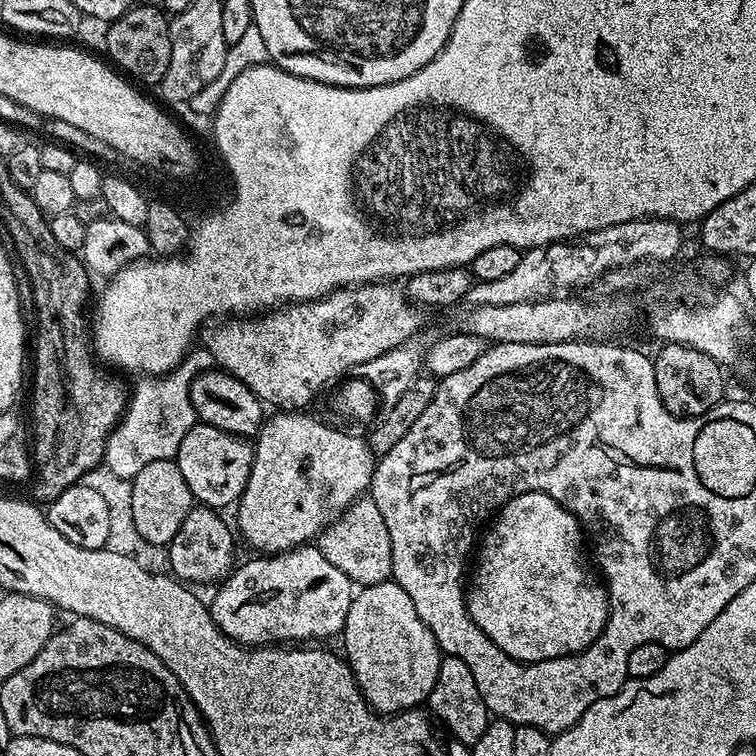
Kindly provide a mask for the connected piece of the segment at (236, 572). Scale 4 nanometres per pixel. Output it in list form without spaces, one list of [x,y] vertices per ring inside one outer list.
[[[319,547],[293,548],[290,552],[260,554],[255,558],[257,560],[248,560],[241,568],[239,565],[229,572],[215,589],[216,597],[210,600],[212,617],[224,636],[245,646],[264,646],[269,642],[324,642],[320,640],[327,636],[339,637],[343,633],[346,614],[350,614],[354,585],[342,570],[338,570],[338,566],[326,562]]]

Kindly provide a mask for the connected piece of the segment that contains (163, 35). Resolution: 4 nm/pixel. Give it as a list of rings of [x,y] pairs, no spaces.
[[[139,4],[107,25],[108,33],[104,36],[104,44],[108,47],[107,59],[133,81],[156,86],[163,80],[166,66],[170,66],[170,20],[159,7],[156,9],[152,4]]]

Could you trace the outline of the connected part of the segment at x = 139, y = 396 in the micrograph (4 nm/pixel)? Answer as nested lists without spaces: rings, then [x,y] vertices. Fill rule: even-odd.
[[[177,367],[159,378],[141,379],[144,381],[131,389],[128,407],[108,439],[112,450],[112,461],[108,466],[118,477],[132,481],[142,466],[176,457],[182,438],[186,438],[186,434],[198,423],[189,392],[192,376],[182,368]]]

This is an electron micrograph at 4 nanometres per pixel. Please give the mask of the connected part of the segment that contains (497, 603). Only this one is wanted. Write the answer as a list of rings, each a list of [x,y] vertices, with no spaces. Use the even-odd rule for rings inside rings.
[[[517,492],[511,500],[504,501],[499,511],[495,513],[494,519],[487,525],[487,528],[483,533],[482,539],[479,541],[478,551],[474,556],[476,573],[473,576],[471,573],[470,583],[466,588],[468,613],[470,614],[470,618],[478,626],[478,630],[482,630],[482,634],[486,638],[490,638],[490,642],[494,642],[494,646],[501,648],[510,658],[526,664],[541,664],[544,660],[570,656],[591,646],[604,632],[604,627],[608,621],[608,590],[598,579],[597,573],[593,571],[590,564],[590,569],[588,569],[588,564],[584,561],[586,536],[580,527],[580,523],[576,521],[576,516],[573,512],[567,512],[562,505],[554,502],[554,498],[550,498],[550,494],[546,494],[545,492]]]

